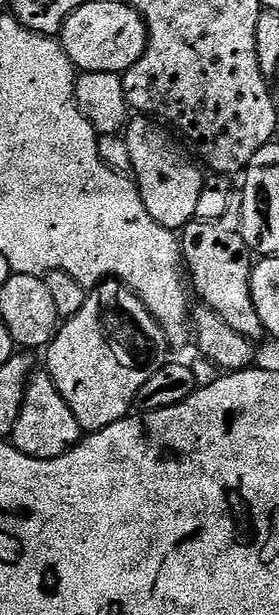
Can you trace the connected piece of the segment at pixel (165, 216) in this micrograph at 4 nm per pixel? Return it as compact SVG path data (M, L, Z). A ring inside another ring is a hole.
M145 114L134 115L123 131L133 163L132 177L145 208L161 226L175 232L194 219L205 176L186 160L180 144L170 134L162 123Z

